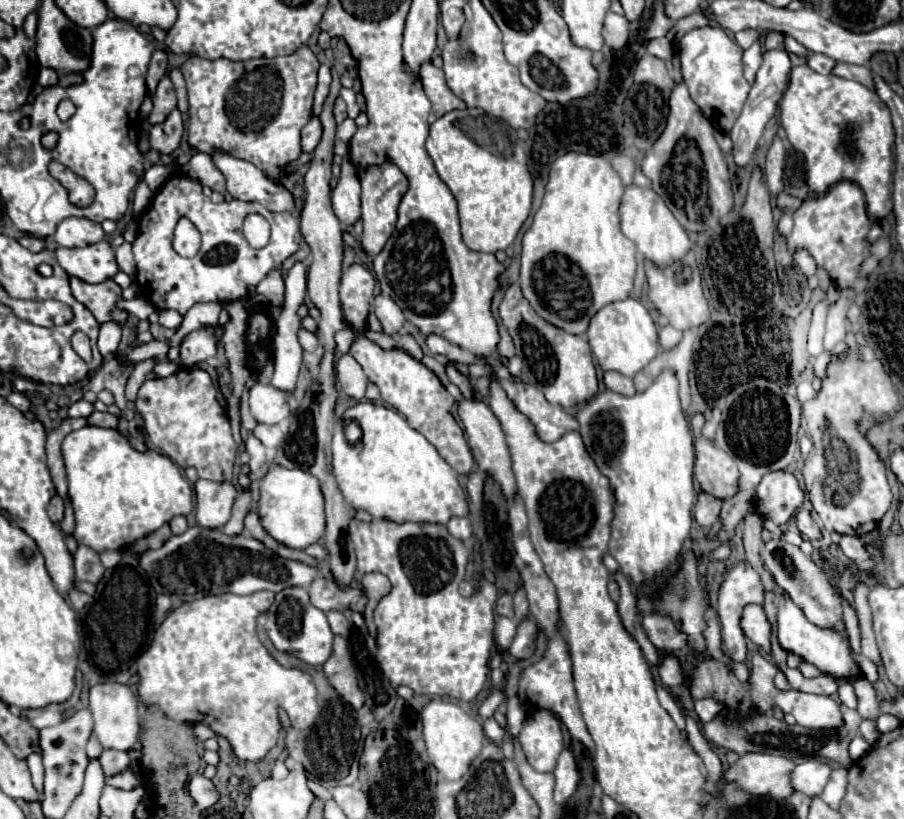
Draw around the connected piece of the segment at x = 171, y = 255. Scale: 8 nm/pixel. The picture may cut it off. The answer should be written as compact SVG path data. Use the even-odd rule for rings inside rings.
M172 176L154 196L152 206L138 222L138 236L132 244L132 252L138 266L138 284L144 298L156 308L172 308L186 314L198 302L232 302L242 300L250 286L256 286L270 270L282 266L282 262L298 252L302 242L300 220L290 212L270 212L262 204L230 200L222 204L210 202L202 194L202 186L188 176ZM248 214L264 216L272 226L270 244L266 248L252 248L242 234L242 222ZM180 216L188 216L190 222L202 234L202 248L194 258L182 258L172 248L172 232Z

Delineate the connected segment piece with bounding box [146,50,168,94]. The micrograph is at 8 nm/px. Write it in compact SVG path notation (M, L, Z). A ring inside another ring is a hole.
M156 50L152 54L152 60L150 60L150 68L148 68L148 78L146 78L146 84L148 84L148 90L150 94L156 90L156 84L160 82L160 78L166 74L166 52L164 50Z

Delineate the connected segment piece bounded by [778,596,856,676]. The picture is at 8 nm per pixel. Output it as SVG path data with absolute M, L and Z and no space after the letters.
M780 598L780 610L778 610L778 642L784 650L790 650L794 654L800 654L806 662L818 666L820 670L832 674L832 676L852 676L856 672L856 662L852 658L852 652L848 648L848 640L840 636L838 632L818 628L810 624L802 610L792 604L790 598Z

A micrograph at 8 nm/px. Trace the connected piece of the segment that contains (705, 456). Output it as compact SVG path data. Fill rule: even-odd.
M696 414L692 420L692 430L696 436L696 464L694 464L694 478L700 482L702 490L718 496L722 500L734 496L738 488L738 468L734 460L720 450L718 446L710 444L702 434L700 428L704 426L704 416Z

